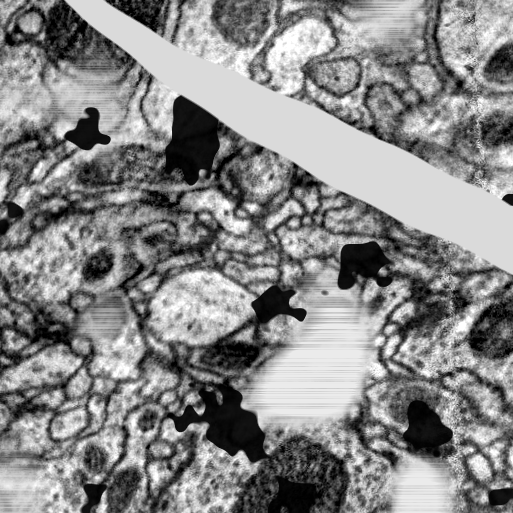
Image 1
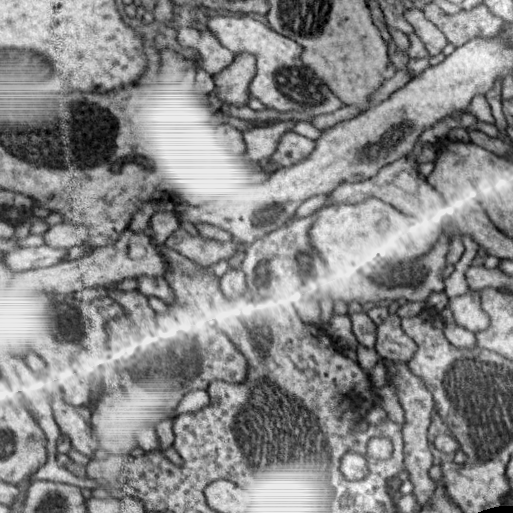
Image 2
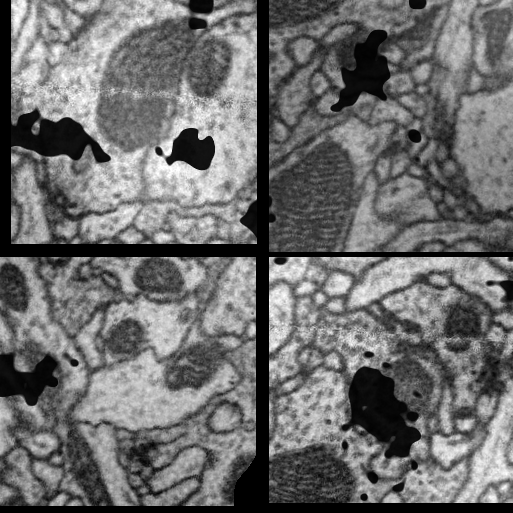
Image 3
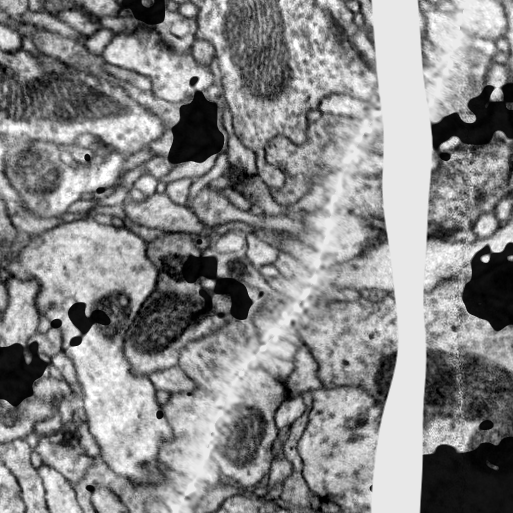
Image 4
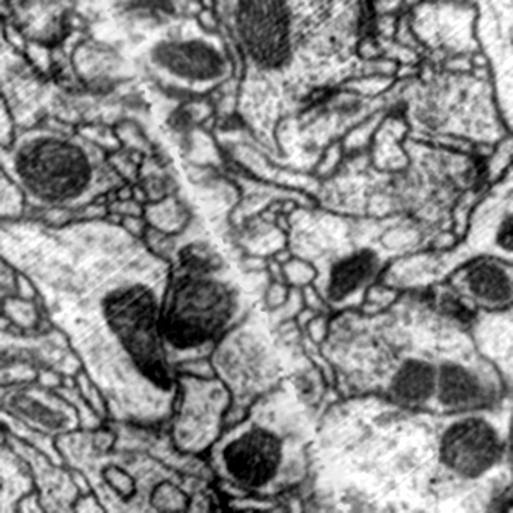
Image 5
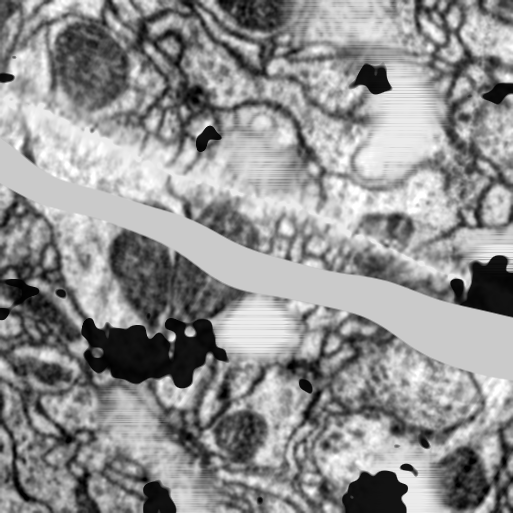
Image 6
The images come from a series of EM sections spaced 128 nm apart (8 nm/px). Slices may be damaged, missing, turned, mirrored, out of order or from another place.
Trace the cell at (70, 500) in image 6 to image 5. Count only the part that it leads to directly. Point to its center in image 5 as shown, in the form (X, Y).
(58, 493)

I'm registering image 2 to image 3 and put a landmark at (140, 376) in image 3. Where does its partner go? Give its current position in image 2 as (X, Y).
(335, 70)

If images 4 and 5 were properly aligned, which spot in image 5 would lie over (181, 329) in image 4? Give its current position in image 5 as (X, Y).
(209, 327)

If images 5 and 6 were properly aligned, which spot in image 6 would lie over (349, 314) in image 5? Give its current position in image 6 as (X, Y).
(363, 326)

